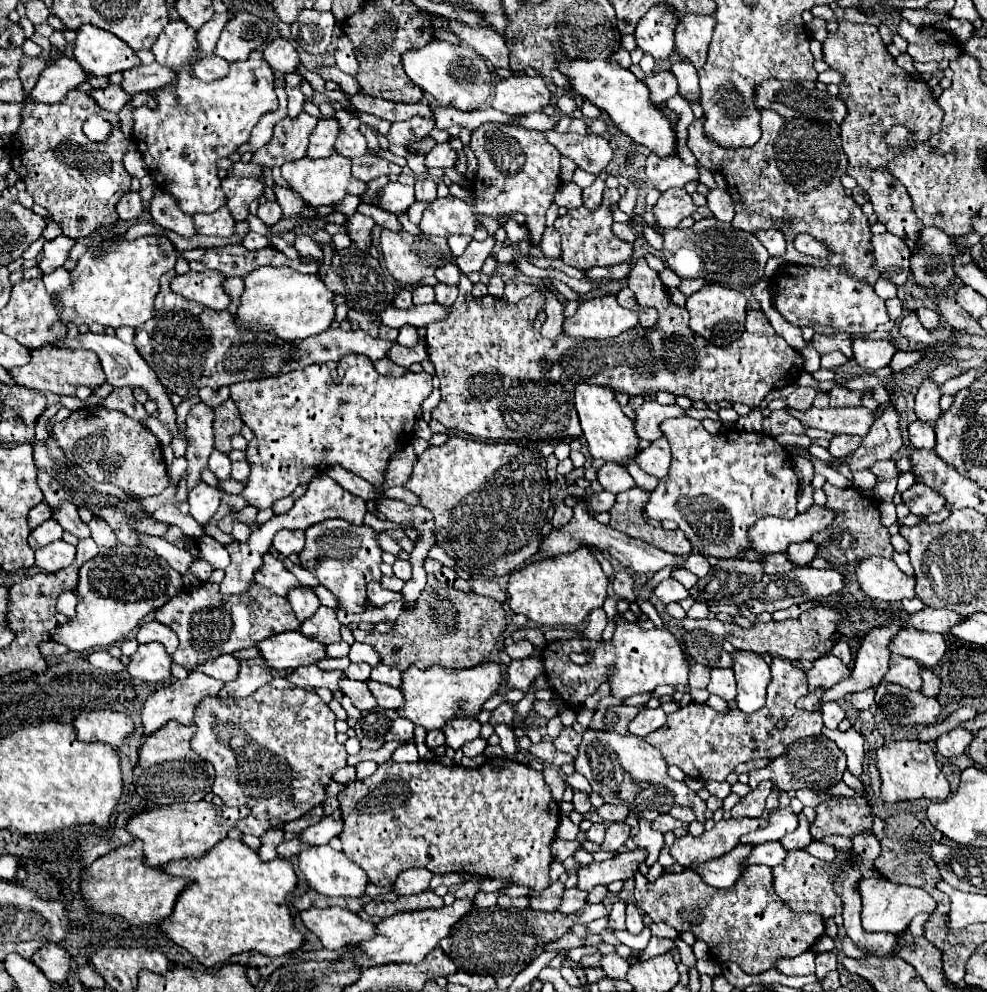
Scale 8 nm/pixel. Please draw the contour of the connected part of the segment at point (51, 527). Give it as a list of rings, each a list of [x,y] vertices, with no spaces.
[[[47,519],[37,529],[31,531],[31,535],[29,535],[27,541],[29,541],[29,547],[33,551],[37,551],[37,549],[41,549],[41,547],[45,547],[45,545],[49,545],[53,541],[59,541],[61,535],[63,535],[61,525],[55,519]]]

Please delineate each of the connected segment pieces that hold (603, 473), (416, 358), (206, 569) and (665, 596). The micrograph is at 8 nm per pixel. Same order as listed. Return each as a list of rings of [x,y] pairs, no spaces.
[[[605,463],[597,471],[597,481],[609,493],[621,493],[621,491],[631,489],[635,485],[635,481],[627,473],[627,469],[621,469],[621,465],[613,465],[613,463]]]
[[[395,343],[393,351],[389,351],[389,359],[397,365],[403,365],[403,367],[411,367],[413,363],[421,363],[427,359],[427,351],[425,351],[425,345],[423,343],[417,343],[415,347],[403,347],[399,343]]]
[[[197,559],[195,561],[195,565],[193,565],[193,575],[199,579],[199,581],[207,581],[209,577],[211,577],[211,573],[213,573],[213,567],[207,563],[207,561],[203,561],[203,559]]]
[[[669,577],[669,579],[665,579],[665,581],[661,581],[661,583],[657,585],[655,595],[657,595],[665,605],[669,605],[669,603],[673,603],[673,601],[687,599],[687,597],[689,597],[689,591],[687,591],[679,581],[675,581],[675,579]]]

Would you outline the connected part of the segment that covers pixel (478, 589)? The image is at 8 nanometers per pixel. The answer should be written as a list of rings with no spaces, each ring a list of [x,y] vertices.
[[[474,577],[469,580],[469,583],[473,591],[477,594],[484,594],[487,597],[499,601],[499,603],[505,603],[507,601],[505,591],[494,581],[481,580],[478,577]]]

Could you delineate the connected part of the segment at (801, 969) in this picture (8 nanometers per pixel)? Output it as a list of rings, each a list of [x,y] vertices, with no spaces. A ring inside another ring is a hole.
[[[805,951],[793,959],[777,961],[777,969],[785,975],[813,975],[815,973],[815,953]]]

